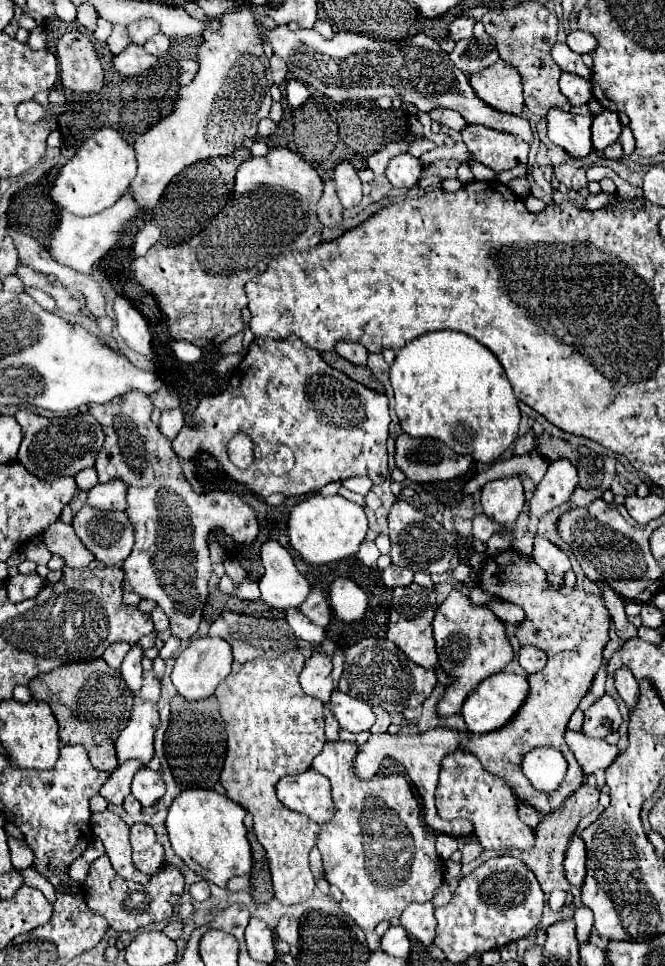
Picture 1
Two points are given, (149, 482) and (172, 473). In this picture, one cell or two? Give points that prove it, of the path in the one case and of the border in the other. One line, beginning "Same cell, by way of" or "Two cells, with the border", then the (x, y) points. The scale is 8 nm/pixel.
Same cell, by way of (150, 482)

